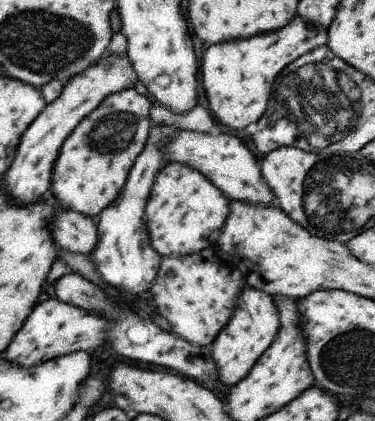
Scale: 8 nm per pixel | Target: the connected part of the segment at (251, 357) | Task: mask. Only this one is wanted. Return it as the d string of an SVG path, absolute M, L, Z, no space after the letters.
M244 286L240 298L236 300L236 308L234 308L230 322L210 344L210 354L218 368L216 380L220 380L222 384L230 388L240 384L250 374L250 370L256 366L258 358L272 346L272 340L276 340L278 332L280 332L280 314L278 314L278 308L272 296L262 290Z

